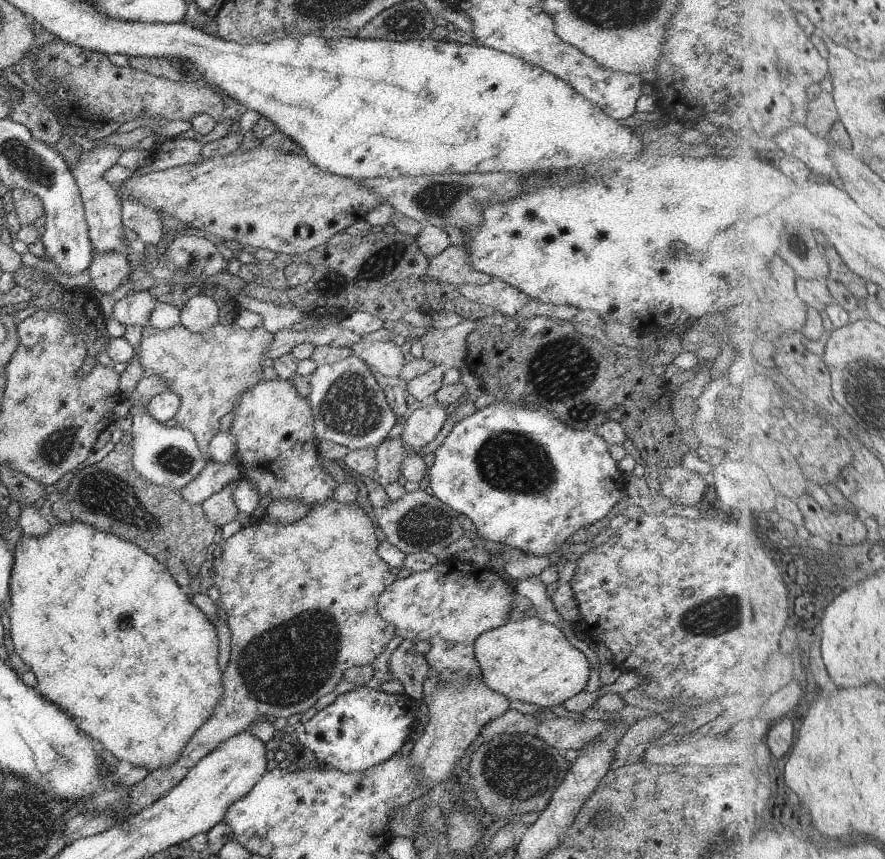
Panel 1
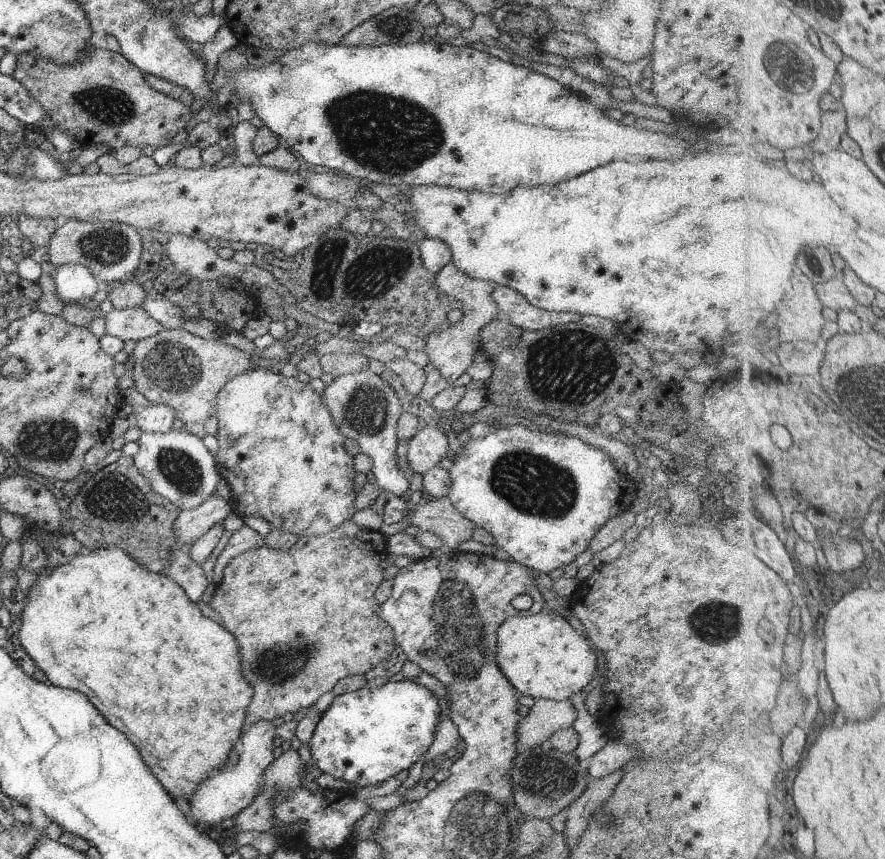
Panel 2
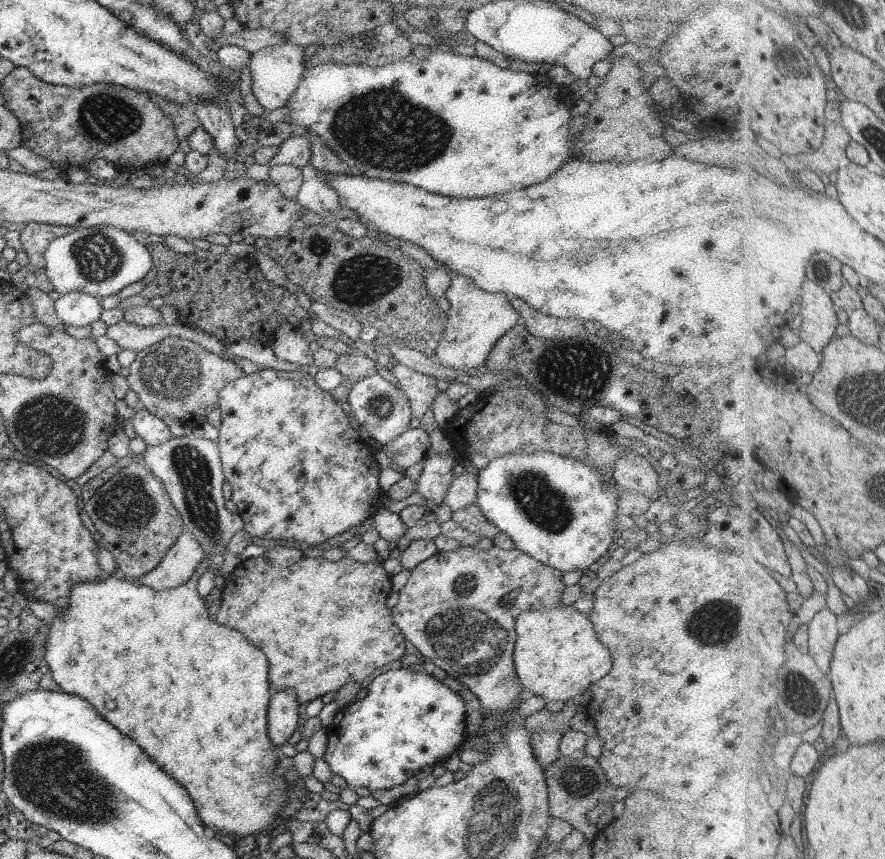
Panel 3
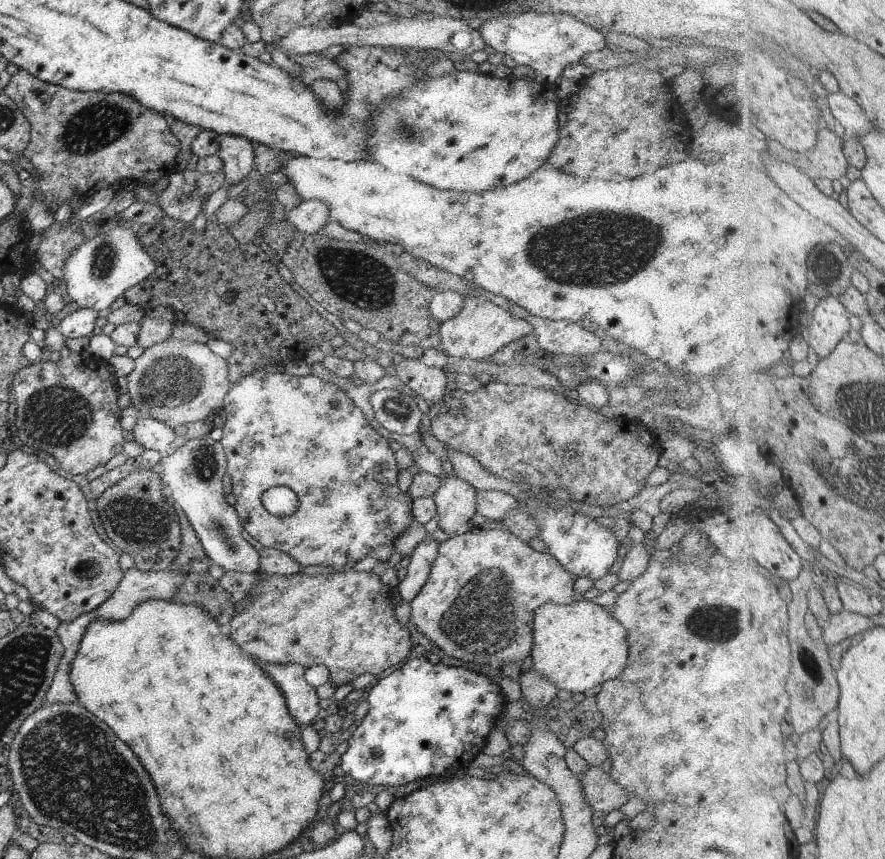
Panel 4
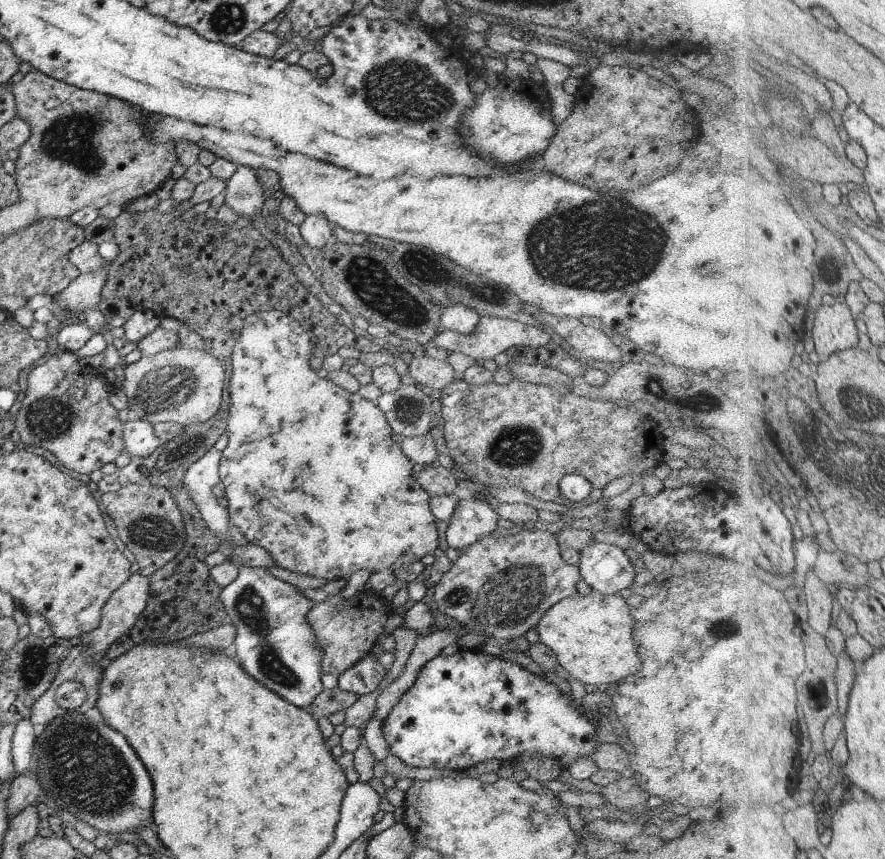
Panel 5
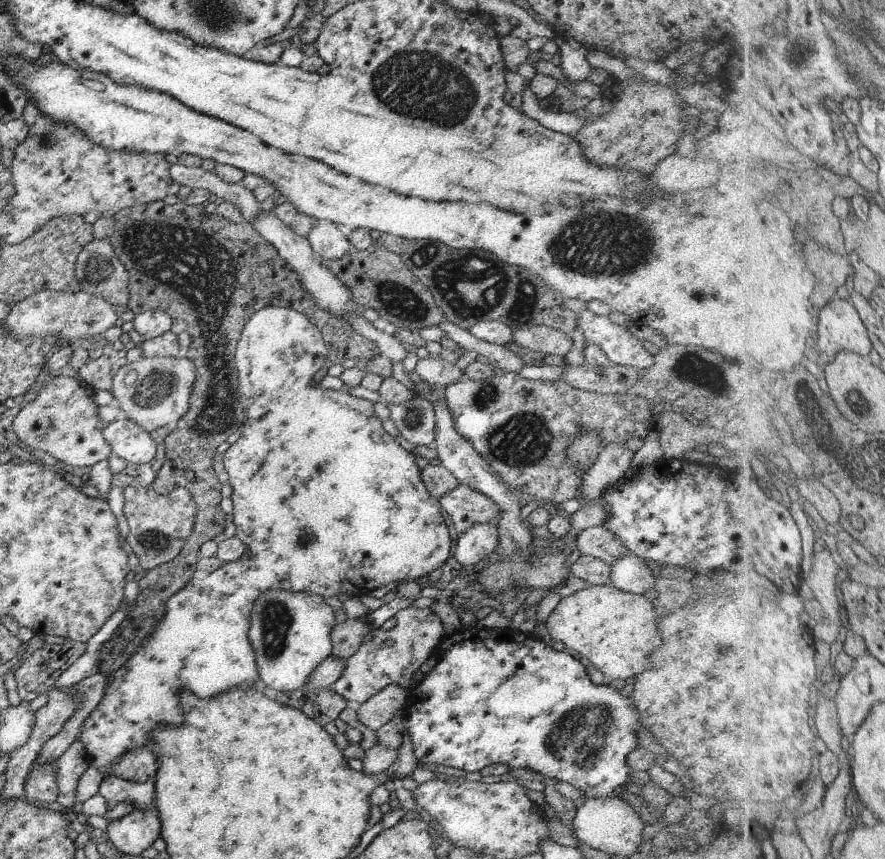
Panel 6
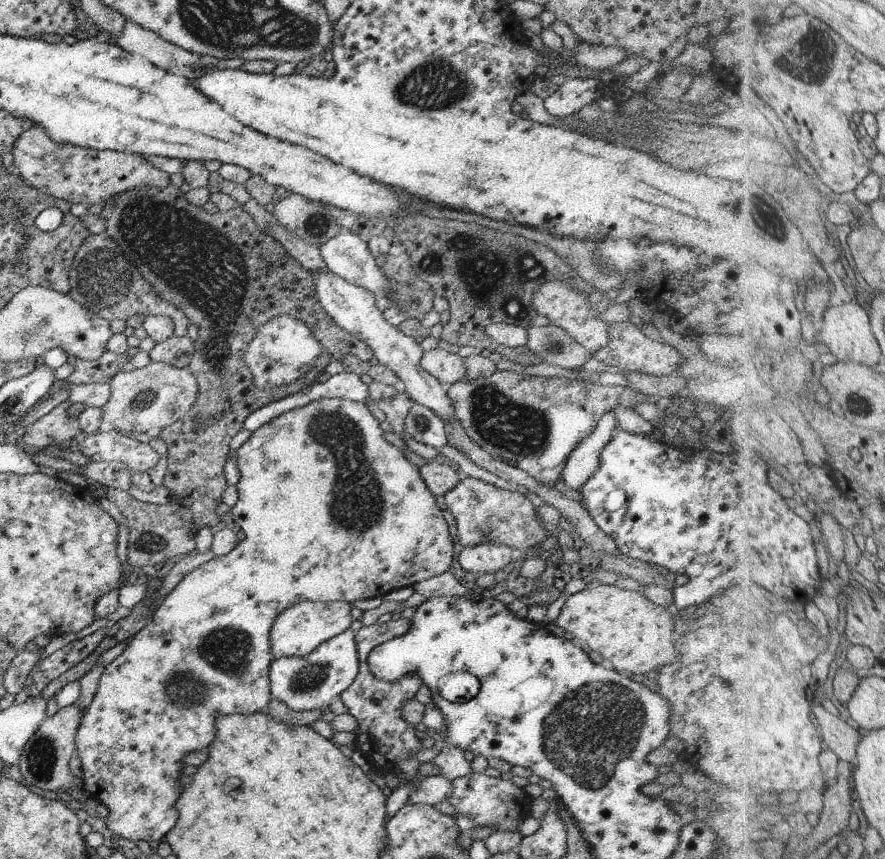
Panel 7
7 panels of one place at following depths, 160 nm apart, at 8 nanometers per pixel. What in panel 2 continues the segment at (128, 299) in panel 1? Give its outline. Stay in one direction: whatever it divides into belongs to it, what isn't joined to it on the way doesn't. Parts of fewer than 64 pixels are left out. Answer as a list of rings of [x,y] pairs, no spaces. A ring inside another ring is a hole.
[[[142,308],[114,309],[105,314],[104,331],[112,337],[125,340],[134,340],[152,337],[163,330],[162,326],[151,318]]]

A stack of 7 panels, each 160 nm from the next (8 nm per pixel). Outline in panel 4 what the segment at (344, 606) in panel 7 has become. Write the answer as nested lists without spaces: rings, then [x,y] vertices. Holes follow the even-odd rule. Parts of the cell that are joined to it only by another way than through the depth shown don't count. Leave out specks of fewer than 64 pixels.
[[[211,437],[205,440],[189,439],[183,446],[167,454],[161,460],[161,466],[163,486],[169,488],[171,498],[179,506],[179,512],[186,516],[211,563],[225,571],[256,572],[259,569],[258,552],[241,536],[241,523],[235,509],[223,498],[221,476],[225,473],[226,462],[219,441]],[[255,659],[259,668],[272,680],[286,700],[286,707],[298,727],[311,724],[319,712],[319,697],[316,688],[305,681],[306,667],[297,663],[271,664]]]

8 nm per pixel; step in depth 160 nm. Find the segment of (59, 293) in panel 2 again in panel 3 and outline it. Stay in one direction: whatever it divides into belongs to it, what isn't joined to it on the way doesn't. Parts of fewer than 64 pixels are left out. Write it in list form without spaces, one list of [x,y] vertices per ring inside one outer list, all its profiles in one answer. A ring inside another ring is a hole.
[[[73,291],[54,302],[54,309],[58,319],[65,326],[87,326],[99,319],[101,314],[100,301],[94,296]]]

